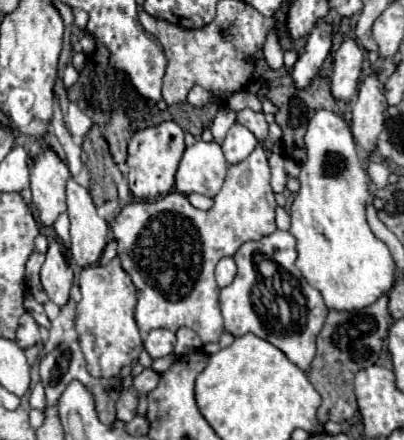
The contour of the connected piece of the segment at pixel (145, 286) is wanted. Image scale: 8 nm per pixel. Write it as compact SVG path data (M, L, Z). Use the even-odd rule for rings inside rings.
M241 109L237 113L237 123L245 125L259 141L257 149L237 165L229 165L225 183L221 191L215 195L215 203L211 209L201 211L195 209L181 193L171 191L165 197L159 197L155 201L133 201L121 209L117 215L111 231L117 241L117 255L121 257L123 269L131 275L135 287L137 287L137 307L135 307L135 319L141 329L141 333L149 333L151 329L169 329L177 331L179 327L189 327L195 333L202 333L203 344L211 341L219 341L223 327L223 317L219 309L219 287L215 283L213 269L217 261L225 255L233 255L239 245L251 239L261 239L263 235L273 233L275 227L275 193L269 185L269 165L267 165L267 151L261 145L267 137L267 121L263 113L255 113L251 109Z

